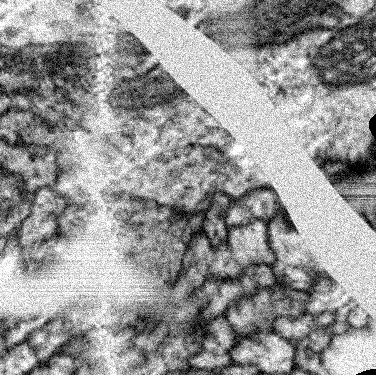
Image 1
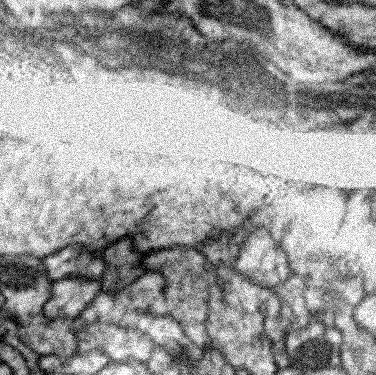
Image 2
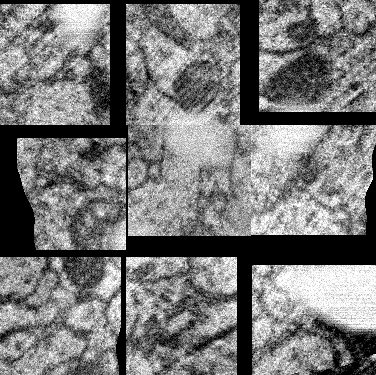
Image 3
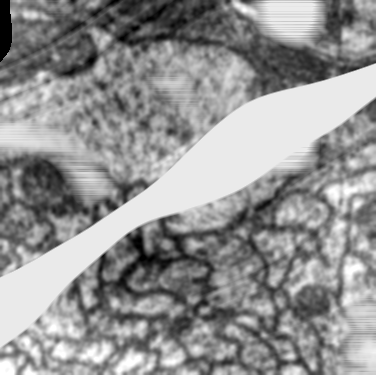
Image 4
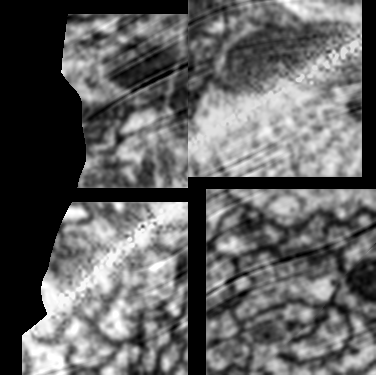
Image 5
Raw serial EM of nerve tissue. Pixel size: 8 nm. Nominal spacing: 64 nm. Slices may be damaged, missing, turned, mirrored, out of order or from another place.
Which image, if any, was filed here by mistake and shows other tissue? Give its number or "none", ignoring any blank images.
3

